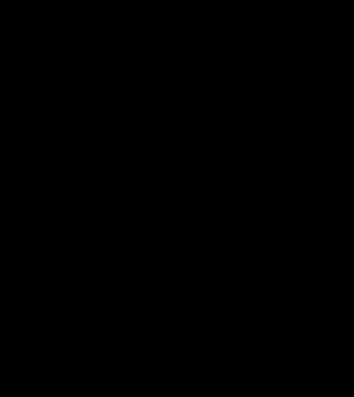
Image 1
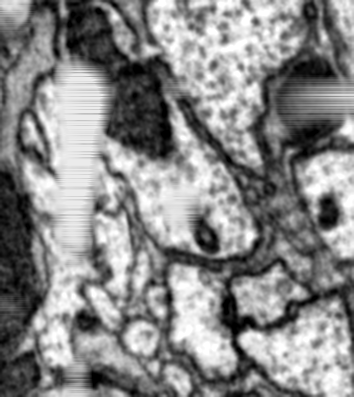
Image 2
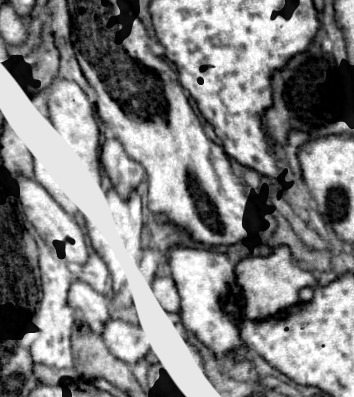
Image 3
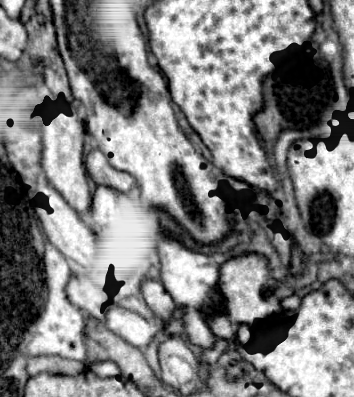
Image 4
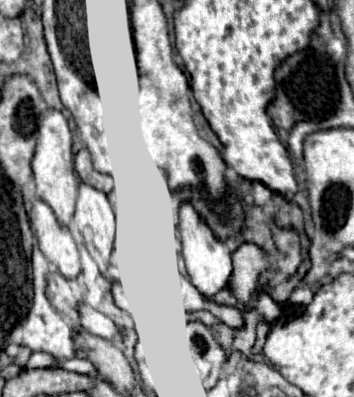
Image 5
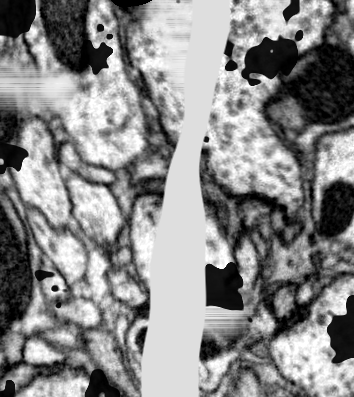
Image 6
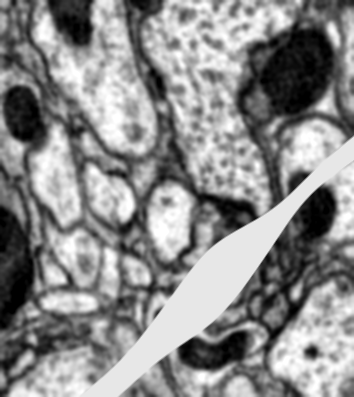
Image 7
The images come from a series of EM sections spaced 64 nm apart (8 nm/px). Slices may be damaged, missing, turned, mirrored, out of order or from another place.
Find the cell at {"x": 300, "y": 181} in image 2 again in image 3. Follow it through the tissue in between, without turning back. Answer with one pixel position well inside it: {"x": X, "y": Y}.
{"x": 347, "y": 177}

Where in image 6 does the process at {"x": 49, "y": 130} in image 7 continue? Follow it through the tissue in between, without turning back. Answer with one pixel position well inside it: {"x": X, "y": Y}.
{"x": 38, "y": 183}

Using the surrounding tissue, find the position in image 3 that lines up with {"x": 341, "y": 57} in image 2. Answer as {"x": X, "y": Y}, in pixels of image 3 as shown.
{"x": 347, "y": 52}

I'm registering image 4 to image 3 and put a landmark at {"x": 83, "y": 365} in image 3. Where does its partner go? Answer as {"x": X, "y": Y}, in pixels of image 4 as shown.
{"x": 92, "y": 358}

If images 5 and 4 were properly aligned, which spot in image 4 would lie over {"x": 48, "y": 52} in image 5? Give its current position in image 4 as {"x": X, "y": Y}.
{"x": 53, "y": 51}

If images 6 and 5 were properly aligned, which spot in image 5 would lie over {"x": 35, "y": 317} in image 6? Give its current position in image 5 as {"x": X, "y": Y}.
{"x": 36, "y": 320}

